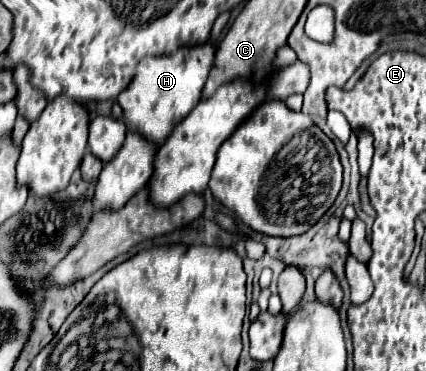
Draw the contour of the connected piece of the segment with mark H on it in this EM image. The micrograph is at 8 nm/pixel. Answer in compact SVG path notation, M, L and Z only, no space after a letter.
M207 41L199 47L183 47L175 55L143 59L129 87L117 97L127 129L143 135L143 139L149 143L161 145L171 135L175 125L181 123L181 119L185 119L185 115L189 115L191 109L199 103L203 85L213 67L213 57L215 45Z

